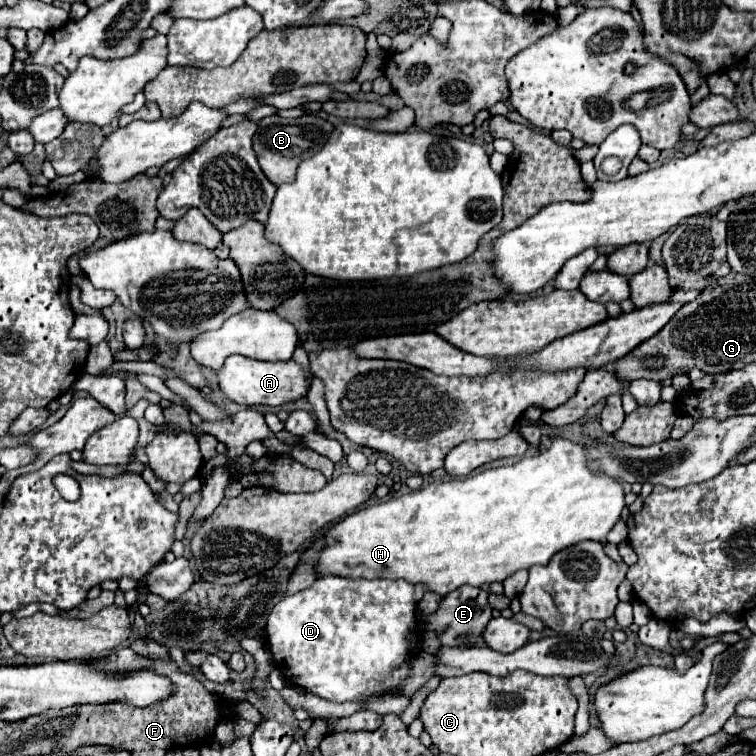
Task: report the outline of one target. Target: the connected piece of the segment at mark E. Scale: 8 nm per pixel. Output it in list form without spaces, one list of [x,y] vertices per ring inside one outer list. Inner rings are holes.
[[[461,585],[459,589],[451,591],[449,595],[443,597],[439,609],[425,617],[425,629],[429,631],[437,631],[441,645],[443,647],[461,647],[461,649],[469,649],[473,647],[473,643],[483,635],[487,623],[491,621],[491,605],[487,601],[489,593],[481,587],[471,587],[471,585]]]

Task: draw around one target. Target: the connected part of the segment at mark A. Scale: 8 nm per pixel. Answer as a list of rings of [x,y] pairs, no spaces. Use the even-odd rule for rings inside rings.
[[[229,355],[219,371],[215,371],[219,389],[239,405],[281,405],[307,395],[309,383],[305,371],[291,359],[287,363],[263,363],[243,355]]]

